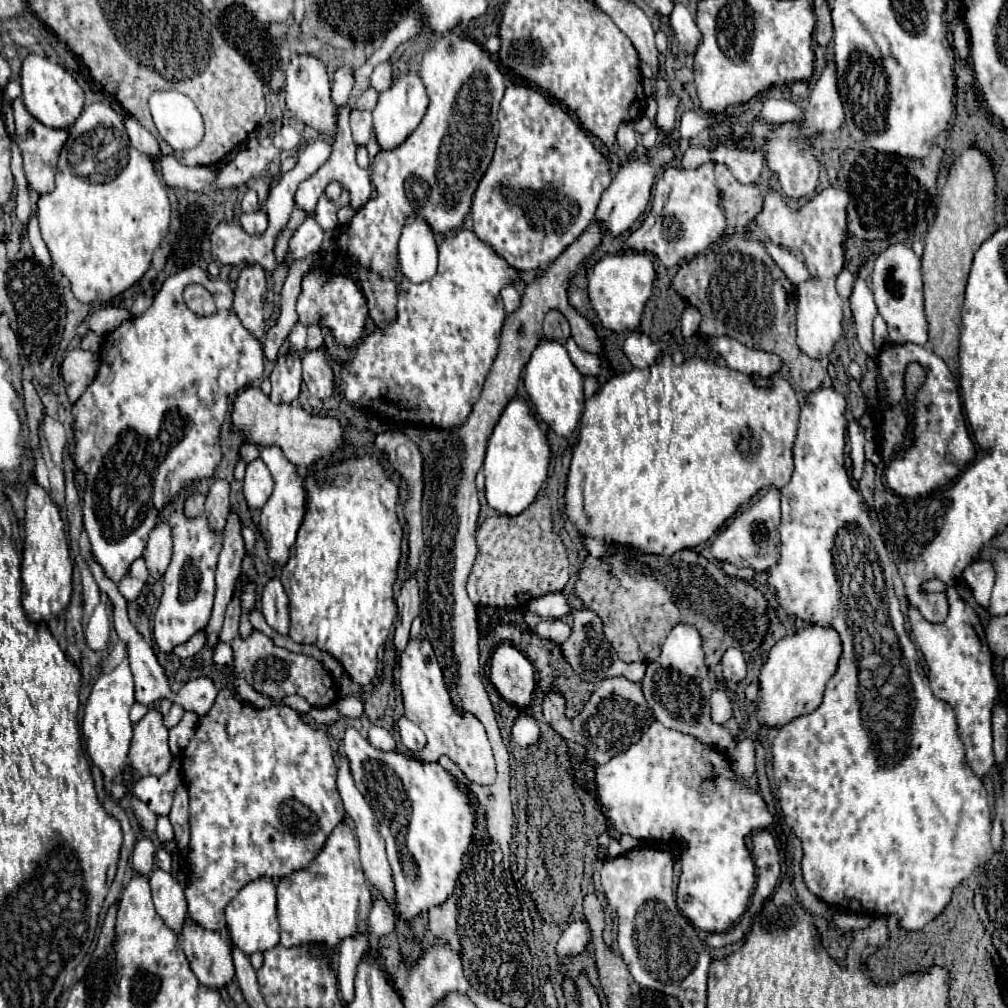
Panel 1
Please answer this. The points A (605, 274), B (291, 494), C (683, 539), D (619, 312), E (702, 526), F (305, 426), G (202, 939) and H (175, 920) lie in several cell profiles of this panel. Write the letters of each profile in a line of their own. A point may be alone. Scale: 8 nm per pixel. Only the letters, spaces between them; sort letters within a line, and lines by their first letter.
A D
B
C E
F
G
H

